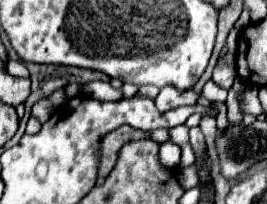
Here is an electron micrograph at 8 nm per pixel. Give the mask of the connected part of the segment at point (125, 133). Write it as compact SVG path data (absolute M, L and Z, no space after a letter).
M121 126L115 132L109 132L109 136L103 136L101 140L101 150L99 150L99 169L97 175L97 185L102 185L116 164L119 148L127 142L127 140L141 140L141 138L149 138L145 136L141 130L135 130L131 126Z

